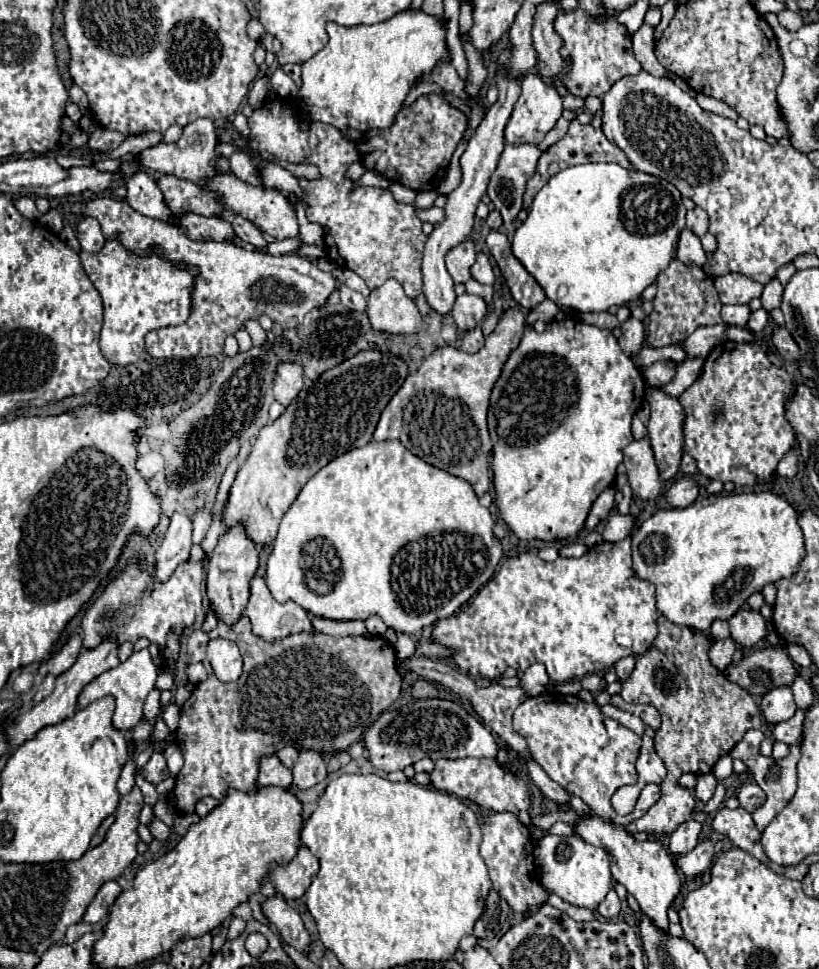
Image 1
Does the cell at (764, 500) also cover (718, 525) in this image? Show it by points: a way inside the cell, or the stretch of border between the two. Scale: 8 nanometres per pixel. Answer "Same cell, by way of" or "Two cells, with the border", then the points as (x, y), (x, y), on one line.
Same cell, by way of (740, 516)

